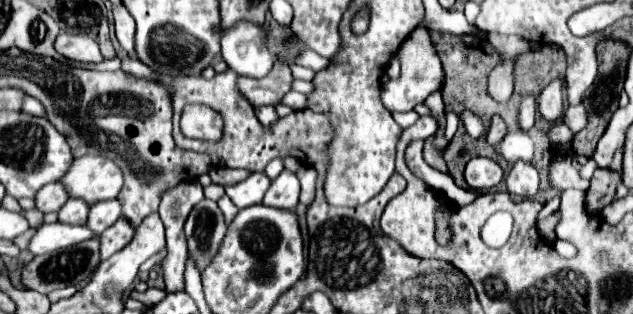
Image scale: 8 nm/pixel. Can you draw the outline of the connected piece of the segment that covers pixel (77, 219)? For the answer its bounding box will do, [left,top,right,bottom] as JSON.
[58,199,90,225]

